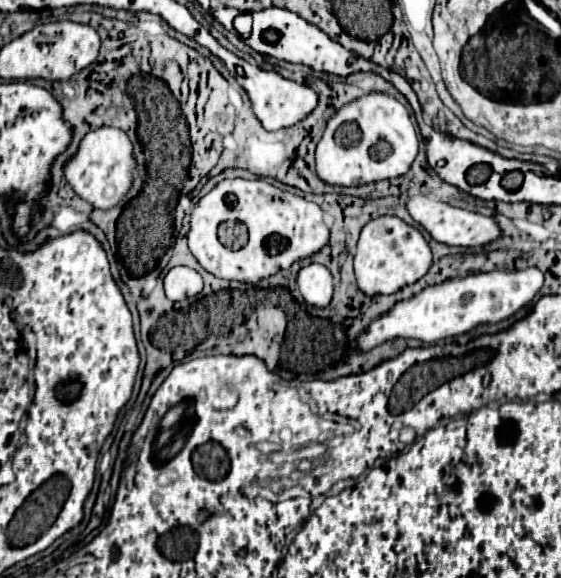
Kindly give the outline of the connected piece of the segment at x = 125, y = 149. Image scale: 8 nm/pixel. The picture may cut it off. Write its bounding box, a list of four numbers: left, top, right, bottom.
[63,127,135,209]

